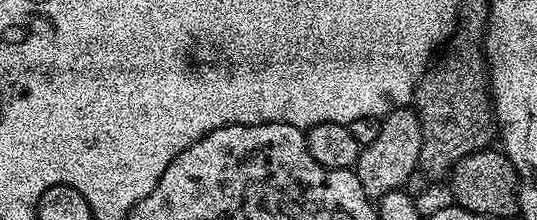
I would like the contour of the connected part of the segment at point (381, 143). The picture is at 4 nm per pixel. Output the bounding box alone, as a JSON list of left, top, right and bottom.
[356,107,422,201]

